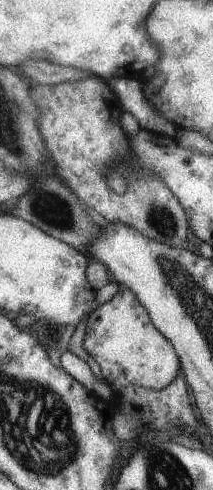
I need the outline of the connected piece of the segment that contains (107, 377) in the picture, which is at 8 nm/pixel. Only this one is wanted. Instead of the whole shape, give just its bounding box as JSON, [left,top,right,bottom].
[83,289,181,393]

